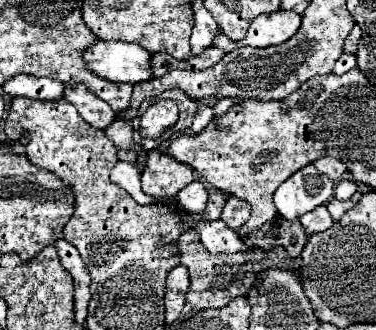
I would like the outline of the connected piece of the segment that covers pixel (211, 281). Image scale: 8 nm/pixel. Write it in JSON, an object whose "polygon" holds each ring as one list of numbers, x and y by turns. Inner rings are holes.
{"polygon":[[195,230,183,232,179,238,179,260,183,266,187,266,189,276,191,276,191,286,187,292,187,302,197,308,223,308,227,306,237,294,247,296,247,290,253,286,253,282,259,278,259,274,265,272,265,268,277,266,277,268,289,268,295,260,283,252,283,248,275,248,273,252,263,252,259,248,251,248,247,252,237,252,237,254,219,254,213,256,209,254]]}

